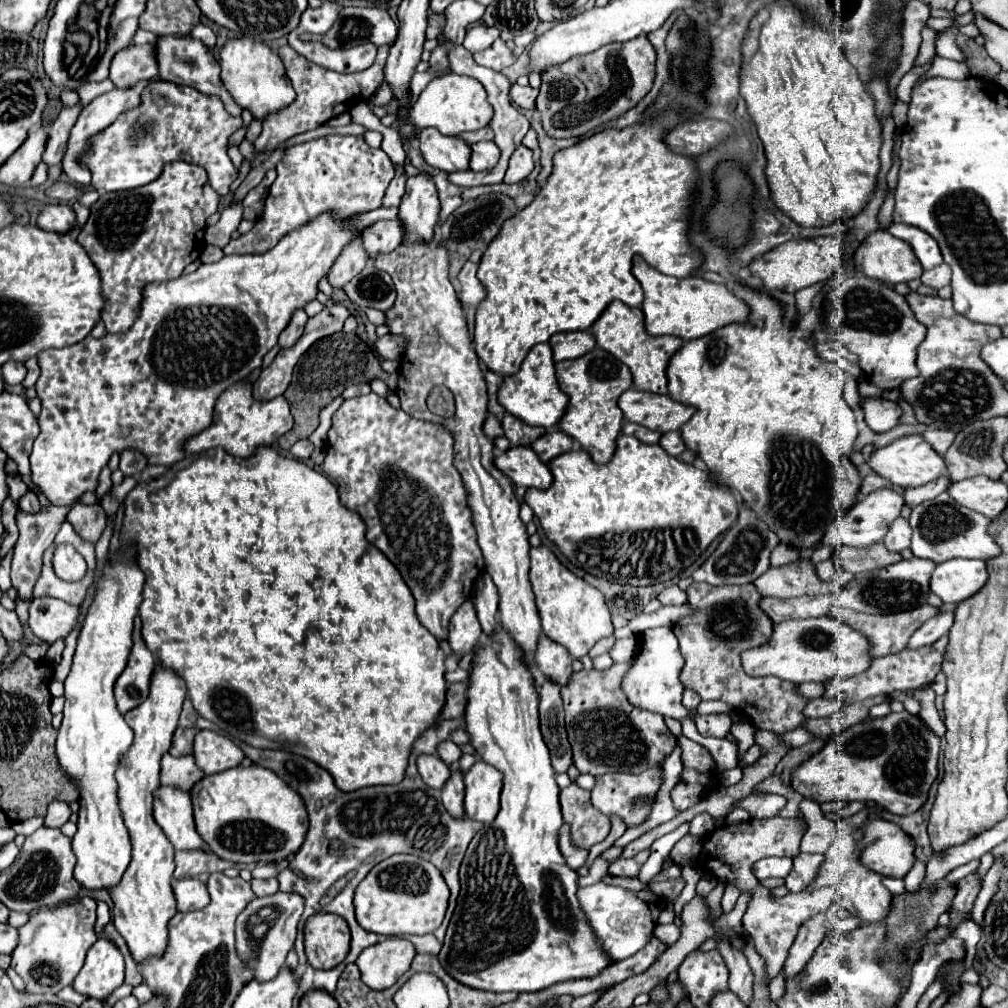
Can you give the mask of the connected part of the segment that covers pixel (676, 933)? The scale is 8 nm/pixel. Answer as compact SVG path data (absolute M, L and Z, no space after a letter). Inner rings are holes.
M658 925L654 930L654 935L663 943L670 945L679 939L681 931L676 925Z

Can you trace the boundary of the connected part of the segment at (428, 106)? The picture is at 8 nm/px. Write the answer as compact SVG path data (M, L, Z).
M445 75L439 79L433 79L421 97L415 101L415 105L407 113L407 121L415 129L425 129L425 127L435 127L443 135L459 135L463 131L475 131L481 127L487 127L491 117L493 117L493 107L487 101L485 89L481 89L481 83L461 77L461 75Z

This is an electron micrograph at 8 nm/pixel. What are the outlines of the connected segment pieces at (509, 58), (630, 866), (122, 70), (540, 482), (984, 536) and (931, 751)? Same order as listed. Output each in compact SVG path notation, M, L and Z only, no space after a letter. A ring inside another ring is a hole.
M497 39L491 47L487 47L485 51L479 51L473 55L475 61L483 67L491 67L491 69L497 69L497 71L503 71L507 69L509 65L513 65L515 57L511 55L511 49L505 45L503 39Z
M645 849L645 851L641 851L641 853L637 853L635 857L631 857L631 859L621 859L621 861L615 861L613 863L613 867L609 867L609 873L611 875L639 875L639 869L643 867L643 863L647 861L647 857L649 857L649 849Z
M131 45L123 49L111 63L109 79L117 89L129 89L137 81L157 77L157 63L153 57L153 45Z
M511 447L503 455L495 457L495 465L515 485L549 489L553 483L549 467L537 457L537 453L531 447Z
M941 493L935 499L923 501L911 511L911 529L913 529L913 541L911 551L915 557L931 559L933 563L943 563L949 559L991 559L1001 553L1001 547L989 533L991 519L983 517L981 513L959 505L949 493Z
M901 711L881 719L869 717L829 739L815 757L801 763L791 775L791 787L817 803L873 801L885 811L905 817L927 801L929 787L939 775L939 745L941 739L917 715Z

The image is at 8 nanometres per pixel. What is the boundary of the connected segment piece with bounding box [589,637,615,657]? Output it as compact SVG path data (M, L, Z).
M607 637L607 639L597 641L595 647L589 651L589 657L597 657L597 655L601 655L601 653L607 653L607 651L613 647L613 643L615 643L615 637Z

